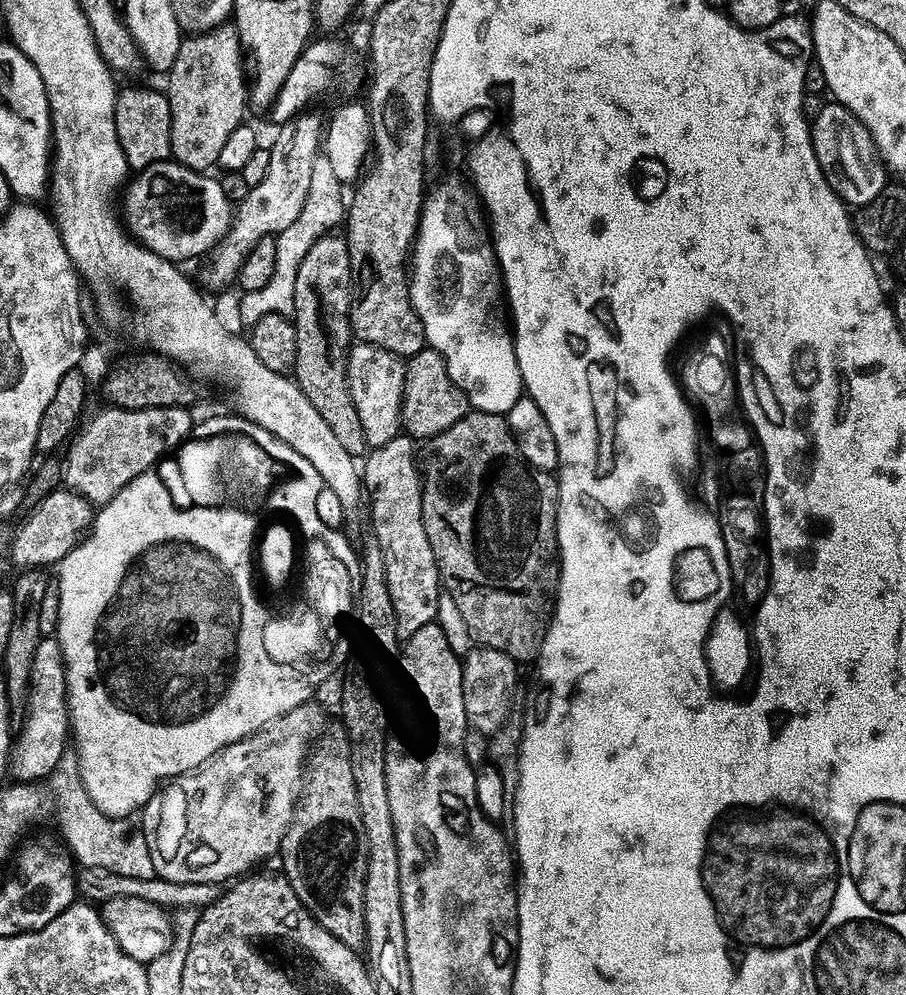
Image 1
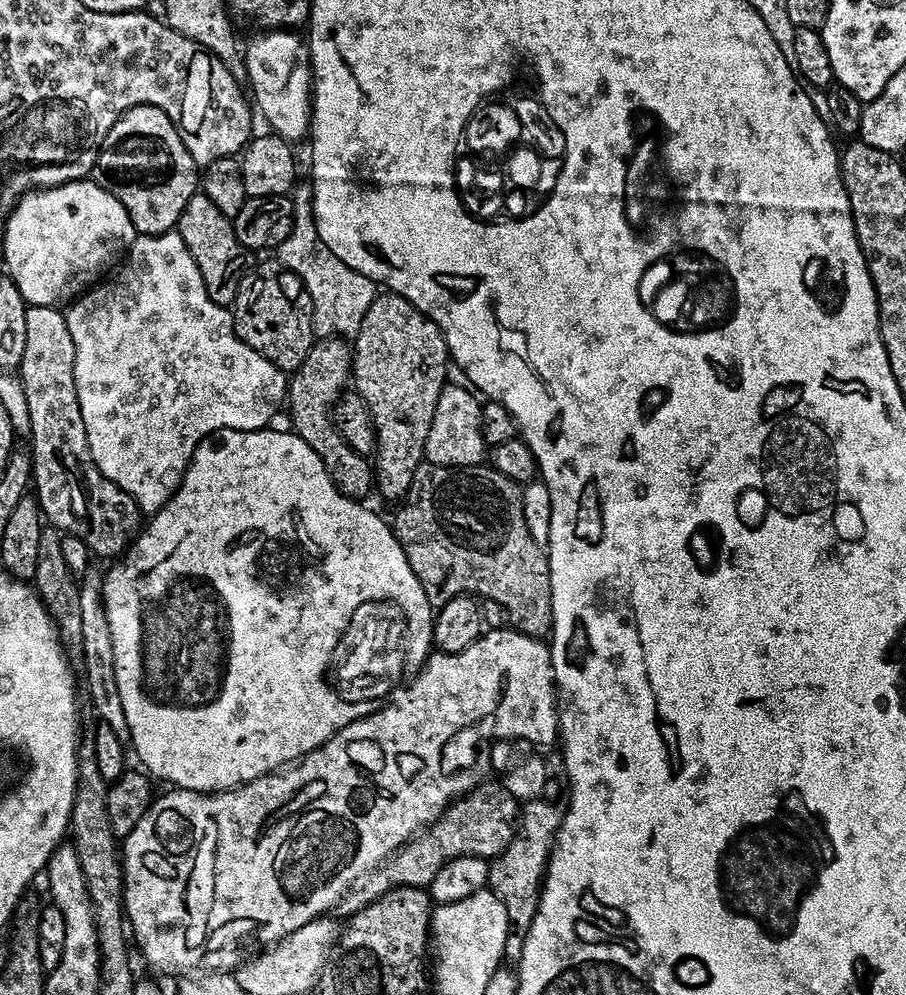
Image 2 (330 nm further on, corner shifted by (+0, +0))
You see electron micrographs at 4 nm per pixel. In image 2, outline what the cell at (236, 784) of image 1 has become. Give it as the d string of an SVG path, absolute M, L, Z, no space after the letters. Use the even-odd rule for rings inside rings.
M503 626L504 628L496 628L493 632L485 631L470 646L466 646L466 650L461 652L442 652L433 651L425 660L423 668L416 673L415 677L409 679L403 686L397 687L391 693L390 699L383 706L377 707L369 716L364 716L361 720L350 722L342 730L338 730L332 737L326 741L320 748L313 748L307 756L301 756L291 766L285 767L283 770L270 772L268 775L251 780L249 784L241 784L239 788L225 790L222 792L191 792L189 788L179 790L168 790L165 796L157 795L152 801L152 805L146 810L146 814L142 814L142 818L138 822L138 826L134 826L134 830L130 830L128 836L122 840L122 867L124 869L124 914L126 917L127 927L136 935L136 944L140 947L140 952L144 955L144 960L152 968L157 968L160 972L176 972L179 968L190 968L198 963L200 958L205 957L206 947L209 945L212 936L216 933L216 928L223 926L227 932L237 932L238 930L251 930L255 928L268 928L275 926L276 928L288 928L293 932L295 928L301 928L306 922L311 920L319 920L325 914L331 913L335 909L336 904L344 895L350 891L355 884L359 884L361 880L370 872L376 871L381 867L384 861L387 861L399 848L404 847L413 836L417 835L421 830L427 829L432 825L438 817L444 812L444 809L454 800L459 800L468 795L477 784L481 783L484 768L480 763L485 763L486 753L489 751L490 745L497 740L529 740L534 746L540 744L555 745L558 740L558 697L556 695L556 685L552 679L552 654L549 645L543 639L528 636L523 630L517 630L511 626Z

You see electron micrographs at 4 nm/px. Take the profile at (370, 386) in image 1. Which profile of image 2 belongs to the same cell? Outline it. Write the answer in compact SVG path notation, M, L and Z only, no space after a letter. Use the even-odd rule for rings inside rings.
M445 383L442 394L438 398L438 406L434 410L434 422L430 422L430 434L426 434L426 446L424 447L424 460L427 461L429 465L443 464L445 466L451 466L453 468L470 468L474 464L485 463L486 452L484 456L484 450L486 450L486 443L484 440L484 428L482 425L485 423L485 415L482 411L482 404L476 401L478 399L477 393L475 391L463 388L462 386L454 386L449 383Z

